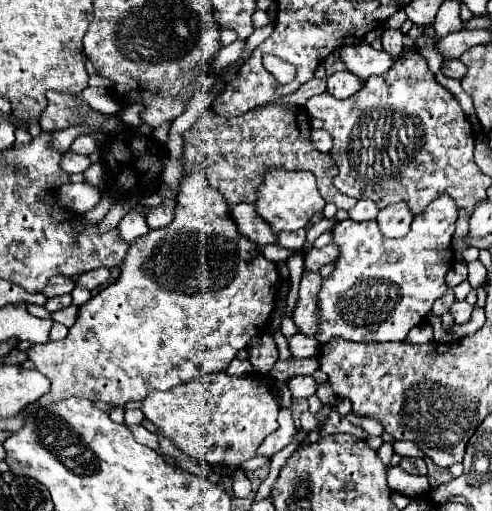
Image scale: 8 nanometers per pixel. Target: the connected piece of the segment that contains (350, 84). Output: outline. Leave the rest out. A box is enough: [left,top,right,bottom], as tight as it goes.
[327,71,361,99]

